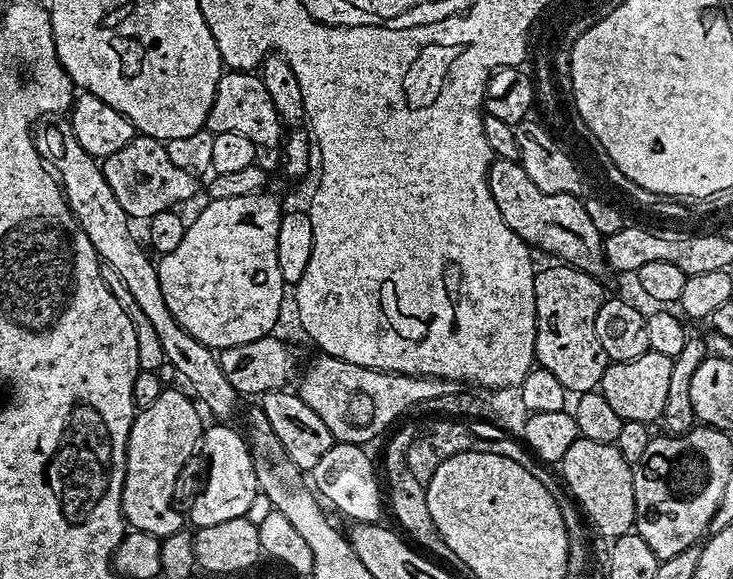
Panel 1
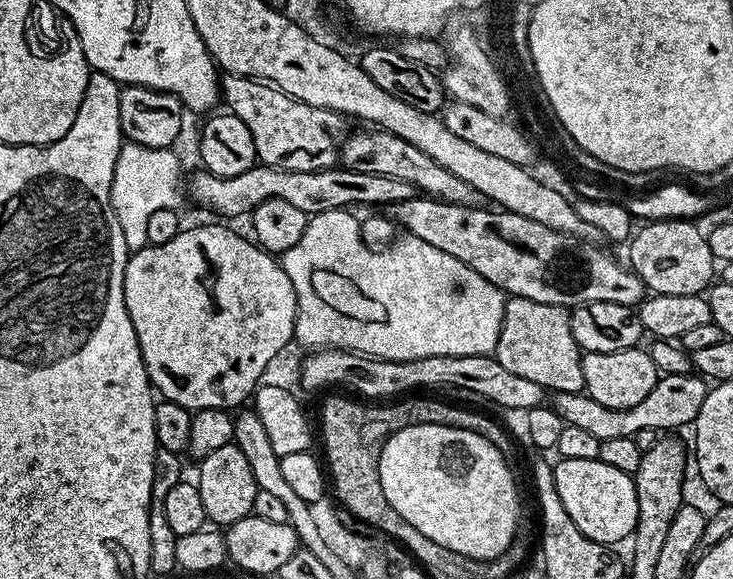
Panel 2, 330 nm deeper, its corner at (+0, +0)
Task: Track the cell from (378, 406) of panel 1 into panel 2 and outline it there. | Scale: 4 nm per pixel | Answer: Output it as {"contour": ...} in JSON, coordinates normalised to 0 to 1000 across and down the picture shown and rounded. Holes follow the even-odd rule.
{"contour":[[[937,642],[918,649],[902,648],[895,658],[892,674],[870,694],[870,701],[859,701],[854,708],[838,708],[832,701],[821,701],[821,694],[810,694],[797,677],[760,677],[752,686],[752,703],[769,724],[771,732],[782,732],[801,743],[809,756],[819,762],[827,756],[854,756],[866,753],[870,743],[892,743],[905,748],[905,739],[928,739],[932,732],[943,734],[950,724],[952,708],[958,708],[958,694],[963,687],[967,658],[954,646]]]}

